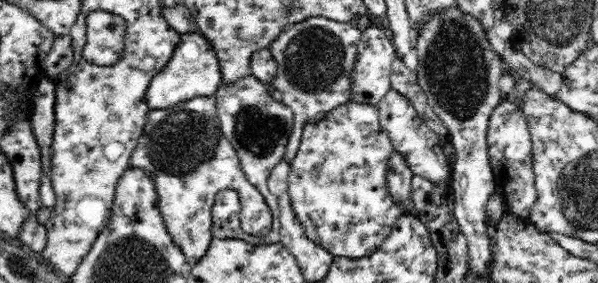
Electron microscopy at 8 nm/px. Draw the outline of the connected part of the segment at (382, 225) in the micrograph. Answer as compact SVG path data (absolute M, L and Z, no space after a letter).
M351 100L330 110L321 121L306 124L298 152L289 162L289 198L295 217L307 238L334 257L368 257L382 246L403 214L403 207L394 202L387 188L387 167L394 147L379 123L377 107Z

